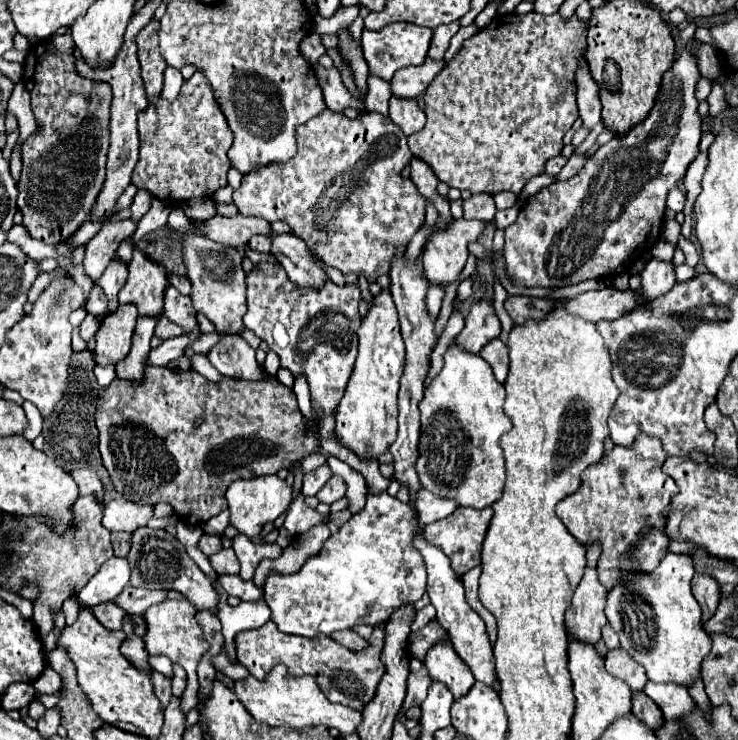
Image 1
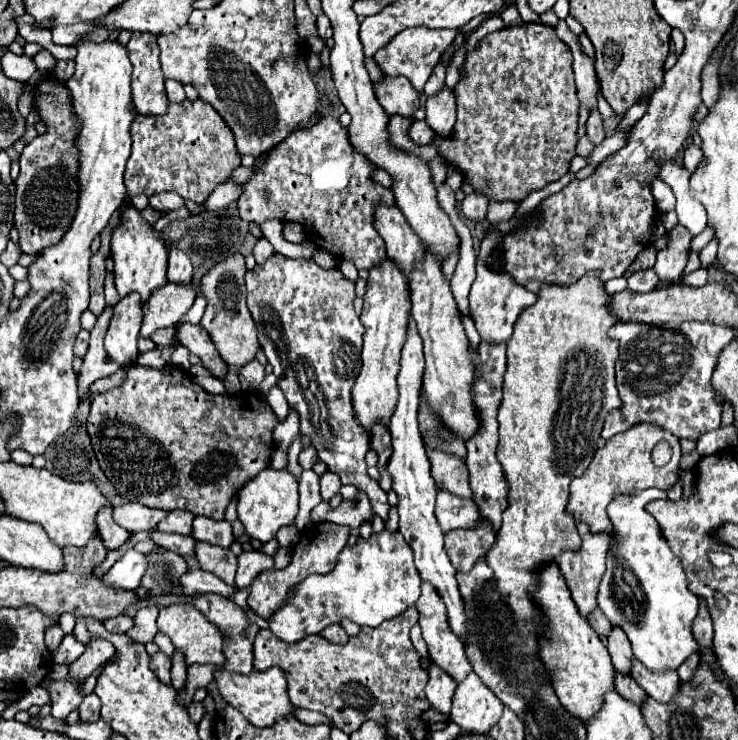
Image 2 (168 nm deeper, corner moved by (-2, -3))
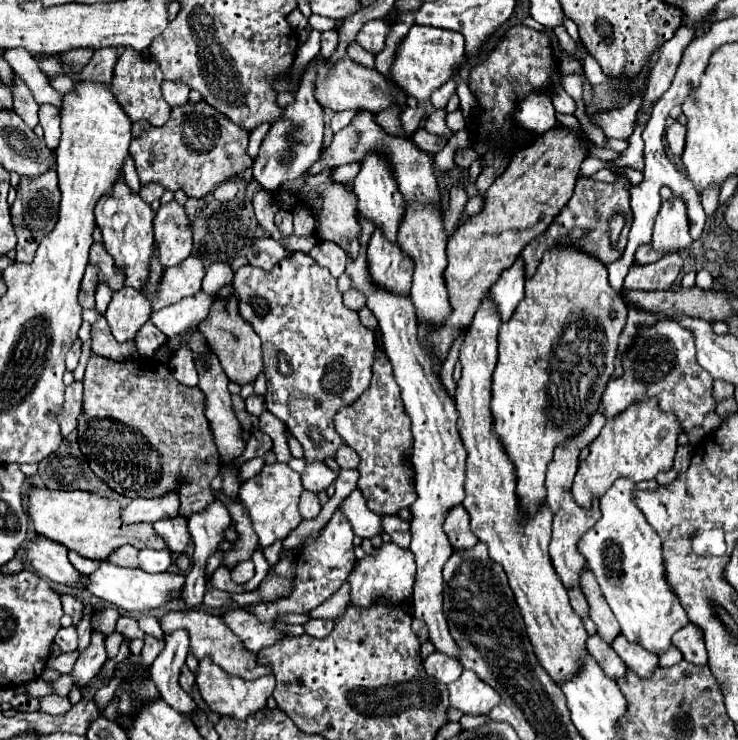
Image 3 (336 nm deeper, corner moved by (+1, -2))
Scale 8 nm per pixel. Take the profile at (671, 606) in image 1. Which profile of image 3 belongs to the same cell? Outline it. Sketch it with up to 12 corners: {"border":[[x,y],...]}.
{"border":[[632,480],[578,548],[628,642],[654,654],[690,620]]}

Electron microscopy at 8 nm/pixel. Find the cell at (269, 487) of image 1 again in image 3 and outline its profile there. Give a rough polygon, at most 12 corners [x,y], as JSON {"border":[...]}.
{"border":[[266,464],[238,498],[266,548],[302,522],[304,488],[288,464]]}

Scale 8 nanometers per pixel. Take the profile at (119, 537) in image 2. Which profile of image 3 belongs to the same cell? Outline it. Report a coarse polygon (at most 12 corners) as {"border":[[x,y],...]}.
{"border":[[134,546],[116,548],[108,560],[118,566],[136,568],[138,550]]}

